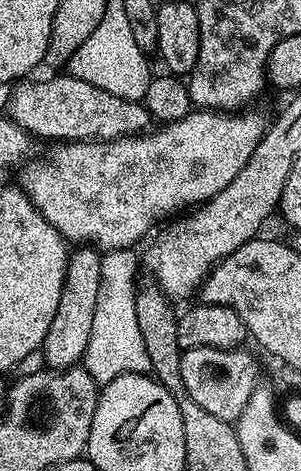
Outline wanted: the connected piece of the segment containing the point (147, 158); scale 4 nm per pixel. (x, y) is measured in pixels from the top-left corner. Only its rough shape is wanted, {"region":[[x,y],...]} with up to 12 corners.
{"region":[[193,110],[56,142],[18,184],[65,241],[104,252],[199,206],[270,123]]}

